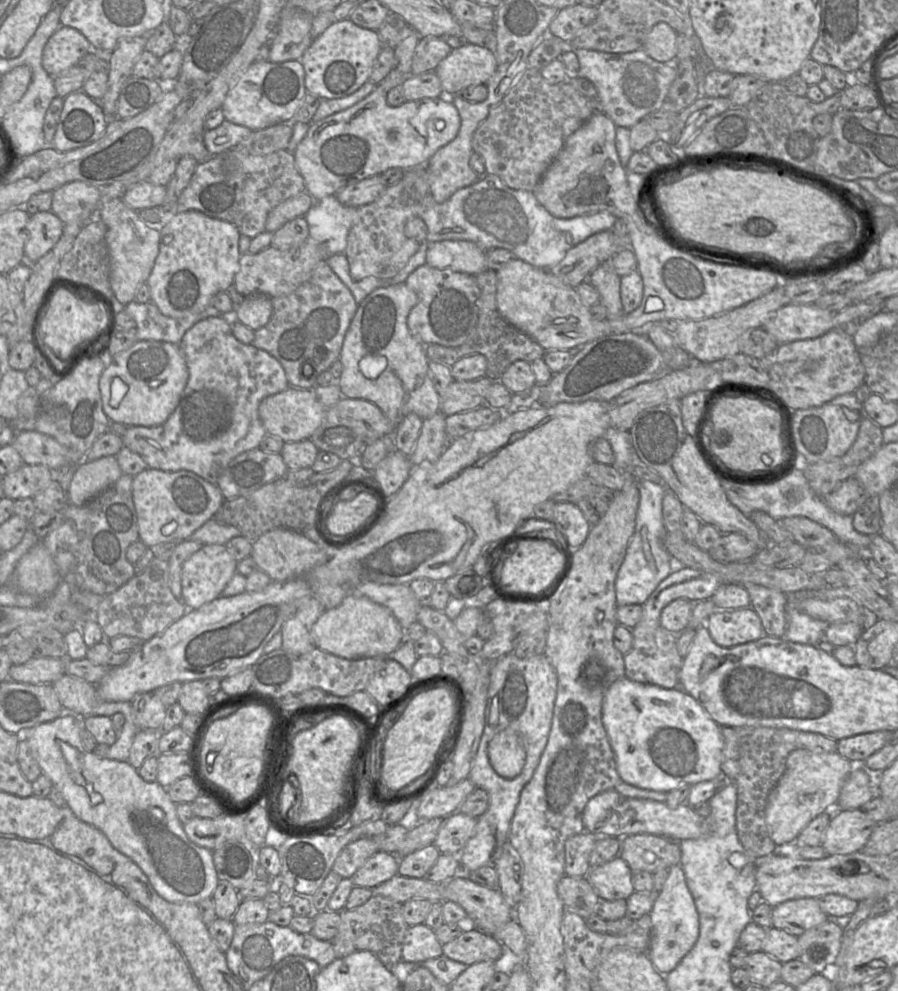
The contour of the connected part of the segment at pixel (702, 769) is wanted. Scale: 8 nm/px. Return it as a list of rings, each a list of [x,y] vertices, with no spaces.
[[[623,676],[604,695],[602,722],[615,754],[618,774],[630,785],[669,792],[681,785],[722,777],[721,726],[685,690],[639,683]]]

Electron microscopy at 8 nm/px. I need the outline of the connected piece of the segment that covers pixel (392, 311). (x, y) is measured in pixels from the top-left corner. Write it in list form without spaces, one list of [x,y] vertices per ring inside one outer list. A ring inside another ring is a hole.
[[[405,283],[377,288],[358,305],[357,311],[344,337],[339,359],[343,365],[339,379],[335,380],[342,397],[363,399],[374,403],[397,427],[409,413],[427,419],[440,412],[441,401],[429,376],[426,346],[409,331],[407,317],[418,303],[417,294]]]

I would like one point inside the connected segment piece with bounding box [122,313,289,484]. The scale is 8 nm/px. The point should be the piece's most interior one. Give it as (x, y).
(217, 419)

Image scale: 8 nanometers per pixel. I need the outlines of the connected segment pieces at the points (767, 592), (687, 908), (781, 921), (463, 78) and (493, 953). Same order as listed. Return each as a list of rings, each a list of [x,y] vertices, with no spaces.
[[[751,582],[740,585],[748,591],[751,607],[759,615],[765,633],[774,637],[783,637],[787,630],[788,596],[779,590]]]
[[[680,864],[669,868],[669,876],[663,889],[656,893],[649,914],[652,922],[652,939],[648,956],[656,970],[667,975],[692,949],[699,936],[699,915]]]
[[[802,897],[787,900],[772,908],[772,926],[799,936],[829,919],[821,910],[817,898]]]
[[[463,43],[436,67],[444,95],[460,95],[469,86],[487,84],[497,67],[492,47]]]
[[[473,925],[442,946],[443,955],[470,966],[482,961],[496,961],[502,954],[498,940]]]

